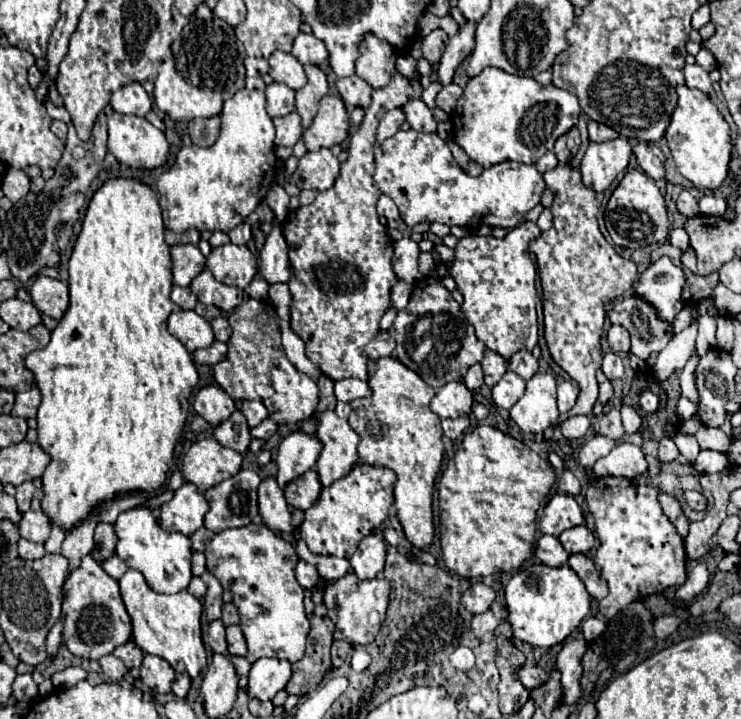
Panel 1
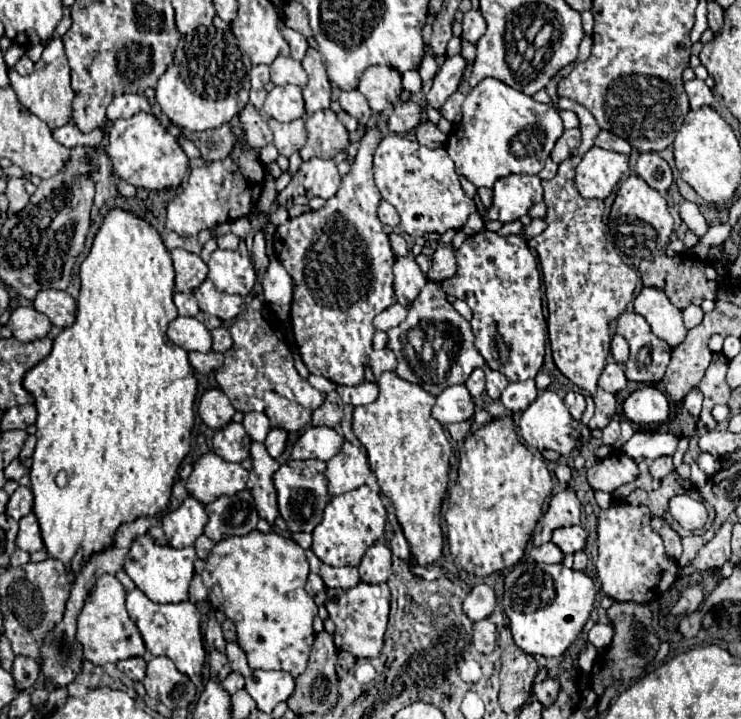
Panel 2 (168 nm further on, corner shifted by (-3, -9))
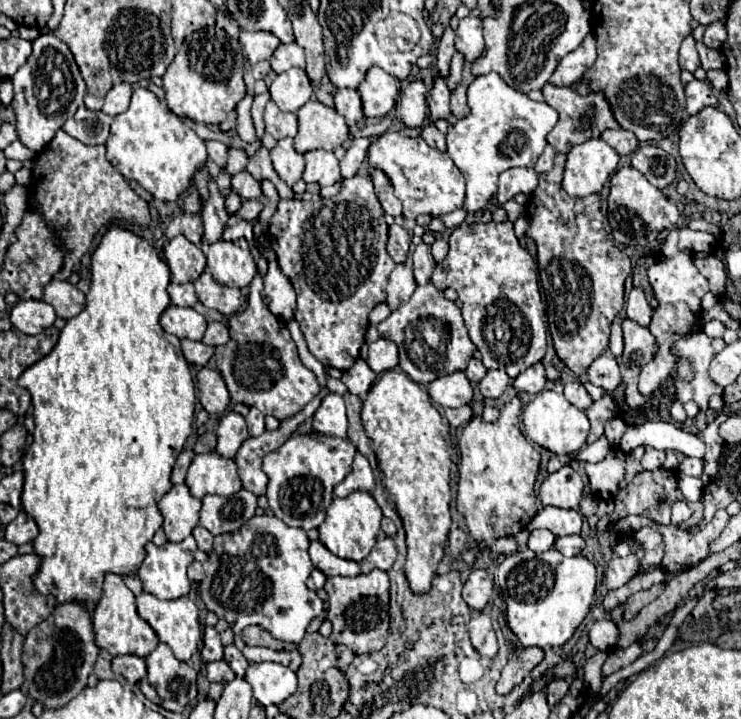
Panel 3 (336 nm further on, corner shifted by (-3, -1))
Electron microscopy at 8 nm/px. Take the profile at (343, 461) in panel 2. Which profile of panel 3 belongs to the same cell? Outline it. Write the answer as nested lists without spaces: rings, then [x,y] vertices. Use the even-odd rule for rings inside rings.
[[[357,453],[351,473],[335,487],[335,497],[345,497],[345,495],[351,495],[353,491],[369,491],[371,493],[373,487],[375,487],[375,477],[369,467],[369,461],[361,453]]]

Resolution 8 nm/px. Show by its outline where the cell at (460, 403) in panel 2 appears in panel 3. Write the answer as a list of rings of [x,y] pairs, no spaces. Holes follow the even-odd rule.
[[[455,371],[443,377],[437,377],[427,387],[431,401],[441,407],[461,407],[471,403],[473,389],[463,371]]]

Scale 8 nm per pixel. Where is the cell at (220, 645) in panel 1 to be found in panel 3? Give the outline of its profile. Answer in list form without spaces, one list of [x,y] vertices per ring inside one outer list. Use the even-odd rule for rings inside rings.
[[[217,661],[217,663],[207,665],[207,679],[217,681],[217,683],[229,683],[235,679],[235,673],[225,661]]]

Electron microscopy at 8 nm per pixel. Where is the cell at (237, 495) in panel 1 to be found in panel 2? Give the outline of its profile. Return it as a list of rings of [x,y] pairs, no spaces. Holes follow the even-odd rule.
[[[249,489],[239,491],[231,497],[219,497],[217,501],[205,505],[209,523],[205,525],[205,535],[213,541],[221,541],[231,535],[247,535],[257,527],[259,515]]]

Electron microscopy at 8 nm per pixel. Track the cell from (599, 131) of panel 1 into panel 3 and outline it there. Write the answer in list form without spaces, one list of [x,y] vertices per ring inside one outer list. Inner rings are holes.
[[[617,129],[617,131],[605,131],[601,135],[601,139],[605,143],[609,143],[619,155],[629,155],[637,149],[637,137],[633,135],[633,131],[625,131],[625,129]]]

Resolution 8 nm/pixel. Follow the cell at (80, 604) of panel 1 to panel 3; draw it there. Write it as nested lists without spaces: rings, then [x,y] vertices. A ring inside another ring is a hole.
[[[113,573],[105,575],[103,597],[97,603],[97,607],[93,609],[93,631],[95,631],[95,643],[101,649],[107,649],[113,657],[117,657],[117,655],[147,657],[159,645],[157,633],[151,629],[151,625],[147,621],[143,621],[137,615],[135,595],[125,587],[121,575],[113,575]]]

